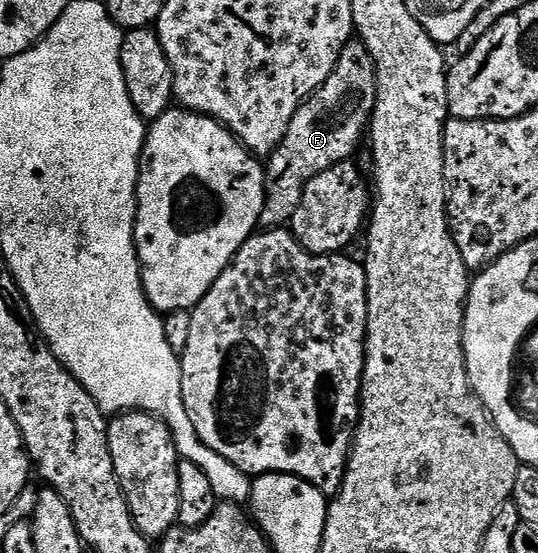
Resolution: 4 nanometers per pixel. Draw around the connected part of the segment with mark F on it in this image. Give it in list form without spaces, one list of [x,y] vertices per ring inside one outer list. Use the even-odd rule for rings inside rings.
[[[357,38],[352,39],[351,43],[344,46],[341,54],[337,58],[337,66],[333,66],[333,74],[329,74],[329,78],[325,78],[325,82],[308,98],[308,100],[298,108],[297,114],[293,116],[290,122],[289,130],[286,131],[285,138],[275,147],[274,152],[271,153],[269,159],[265,164],[265,171],[267,174],[267,181],[265,182],[265,206],[261,210],[261,218],[259,219],[260,225],[264,229],[270,230],[272,228],[282,228],[290,225],[291,216],[297,214],[297,206],[301,206],[301,194],[305,194],[305,186],[309,182],[313,182],[313,178],[317,178],[317,174],[321,174],[325,170],[329,170],[329,166],[337,166],[338,164],[350,161],[351,156],[359,148],[359,143],[364,143],[365,137],[368,135],[371,127],[371,115],[375,109],[375,99],[377,98],[377,74],[375,73],[375,63],[369,54],[369,50]]]

